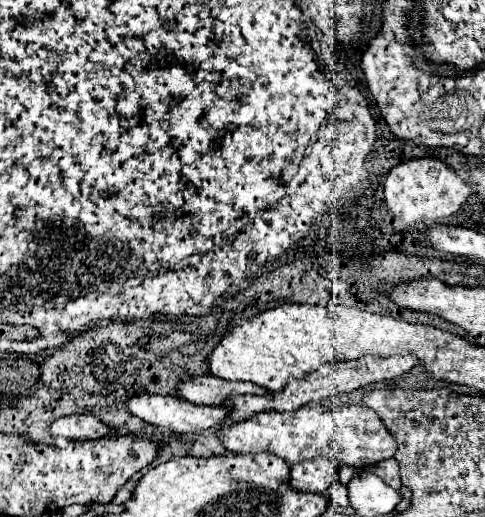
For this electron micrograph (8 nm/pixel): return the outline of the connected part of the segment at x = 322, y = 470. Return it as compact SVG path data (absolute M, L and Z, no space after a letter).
M315 458L291 466L289 486L299 492L325 494L337 478L337 466L327 458Z

